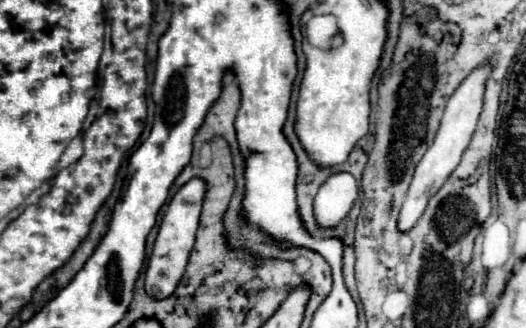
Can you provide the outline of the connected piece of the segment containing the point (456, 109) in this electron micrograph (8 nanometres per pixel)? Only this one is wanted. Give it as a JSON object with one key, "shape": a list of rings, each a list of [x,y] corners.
{"shape":[[[476,68],[460,86],[458,90],[450,96],[444,116],[440,120],[440,128],[438,134],[432,142],[432,146],[426,150],[426,154],[422,156],[422,160],[416,166],[412,184],[408,188],[408,196],[406,202],[402,204],[400,216],[398,216],[398,230],[400,232],[408,232],[412,230],[412,226],[418,222],[418,218],[424,214],[424,208],[428,204],[428,200],[440,190],[440,186],[448,180],[448,176],[454,172],[454,168],[458,166],[462,152],[466,150],[466,146],[470,144],[470,138],[476,130],[476,122],[478,116],[482,112],[482,98],[484,98],[484,82],[488,78],[488,68]]]}

